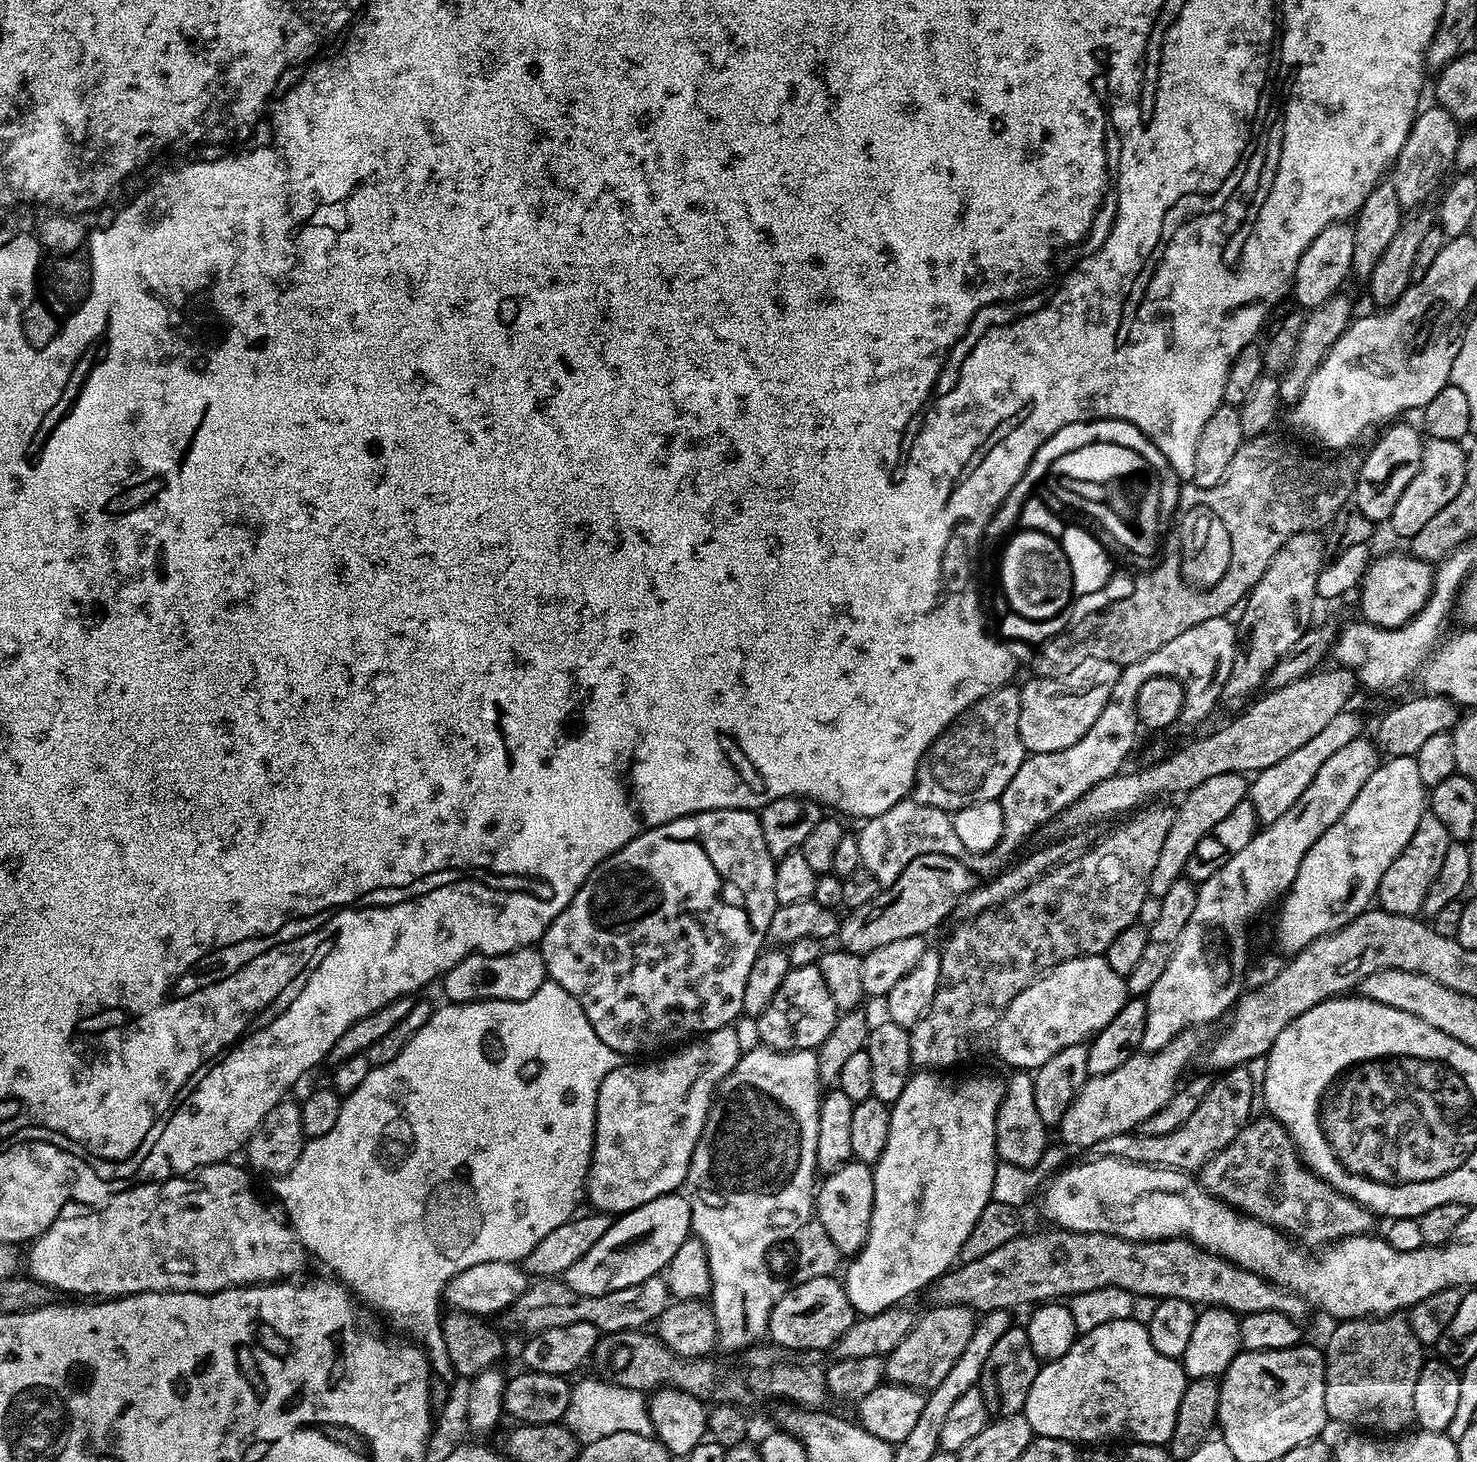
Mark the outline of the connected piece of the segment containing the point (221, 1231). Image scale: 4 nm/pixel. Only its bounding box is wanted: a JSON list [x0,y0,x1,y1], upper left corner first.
[26,1162,310,1298]

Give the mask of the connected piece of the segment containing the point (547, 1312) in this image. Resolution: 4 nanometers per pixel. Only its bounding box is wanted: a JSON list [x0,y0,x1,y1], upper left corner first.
[499,1275,670,1334]

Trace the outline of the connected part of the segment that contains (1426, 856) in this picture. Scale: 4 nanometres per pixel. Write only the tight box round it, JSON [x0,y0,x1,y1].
[1378,810,1453,916]

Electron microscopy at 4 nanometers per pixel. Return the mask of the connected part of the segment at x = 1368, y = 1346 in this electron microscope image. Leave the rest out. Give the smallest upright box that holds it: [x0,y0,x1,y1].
[1324,1315,1426,1434]

